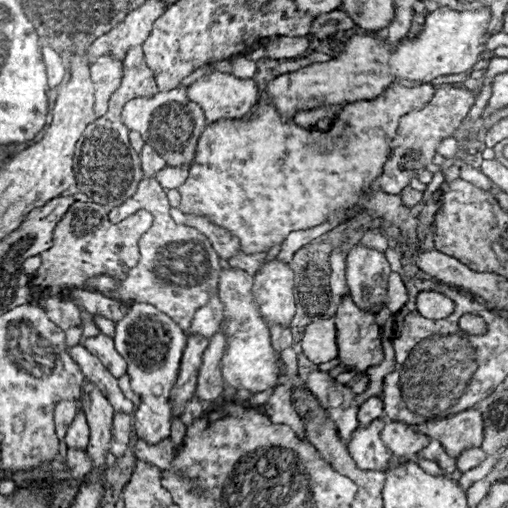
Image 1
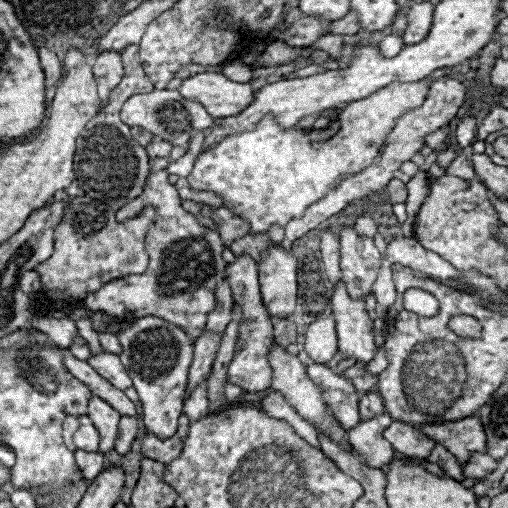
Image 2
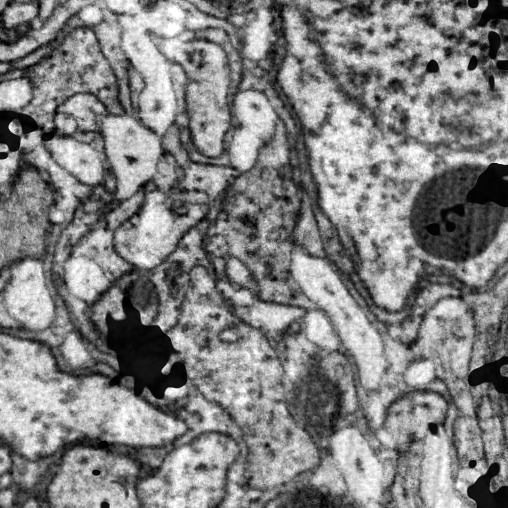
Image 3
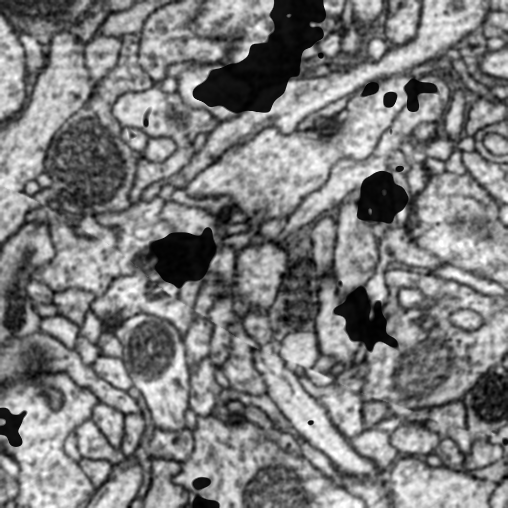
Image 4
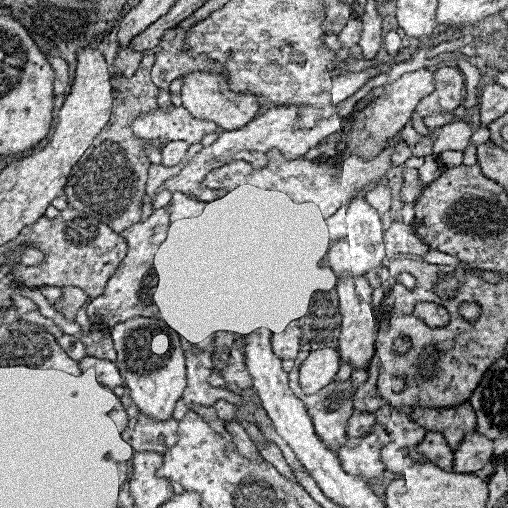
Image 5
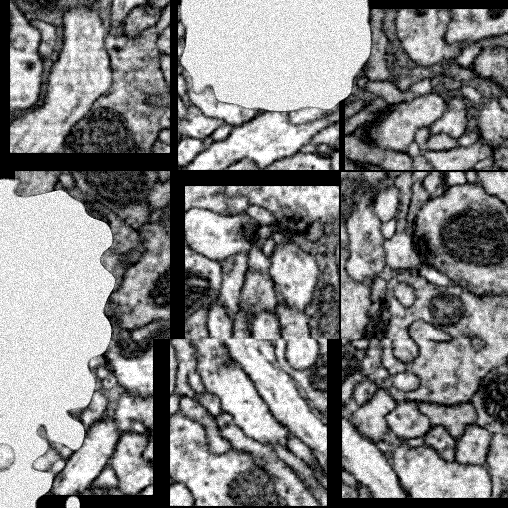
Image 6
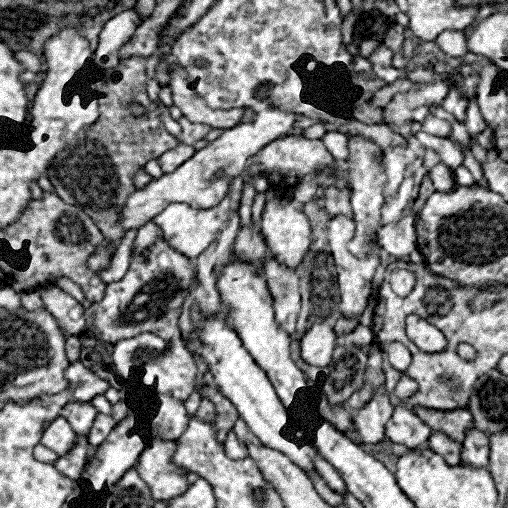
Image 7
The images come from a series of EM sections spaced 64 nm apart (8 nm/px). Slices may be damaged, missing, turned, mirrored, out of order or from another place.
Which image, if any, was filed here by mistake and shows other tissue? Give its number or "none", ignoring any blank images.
3

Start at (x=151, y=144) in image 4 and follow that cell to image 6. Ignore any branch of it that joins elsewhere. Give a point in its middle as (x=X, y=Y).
(x=183, y=153)

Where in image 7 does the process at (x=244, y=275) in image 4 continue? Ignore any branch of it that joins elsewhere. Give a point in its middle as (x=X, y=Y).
(x=288, y=232)

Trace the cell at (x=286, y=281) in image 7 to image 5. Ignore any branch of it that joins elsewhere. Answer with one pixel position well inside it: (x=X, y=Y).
(x=286, y=339)

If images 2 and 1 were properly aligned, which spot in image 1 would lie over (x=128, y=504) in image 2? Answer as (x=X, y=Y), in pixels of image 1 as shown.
(x=119, y=502)

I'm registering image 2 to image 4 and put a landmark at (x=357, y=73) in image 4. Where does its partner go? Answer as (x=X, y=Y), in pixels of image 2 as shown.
(x=364, y=73)

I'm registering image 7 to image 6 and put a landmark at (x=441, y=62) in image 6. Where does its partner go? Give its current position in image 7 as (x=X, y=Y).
(x=442, y=36)

